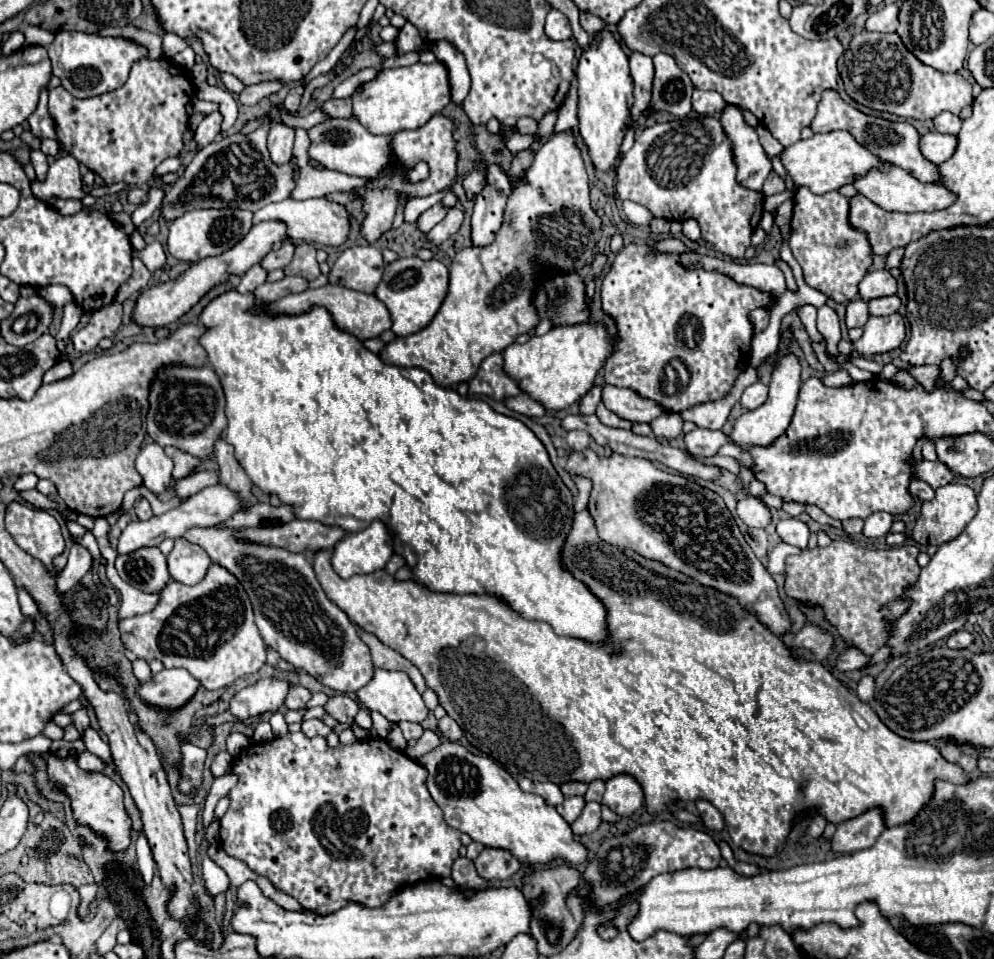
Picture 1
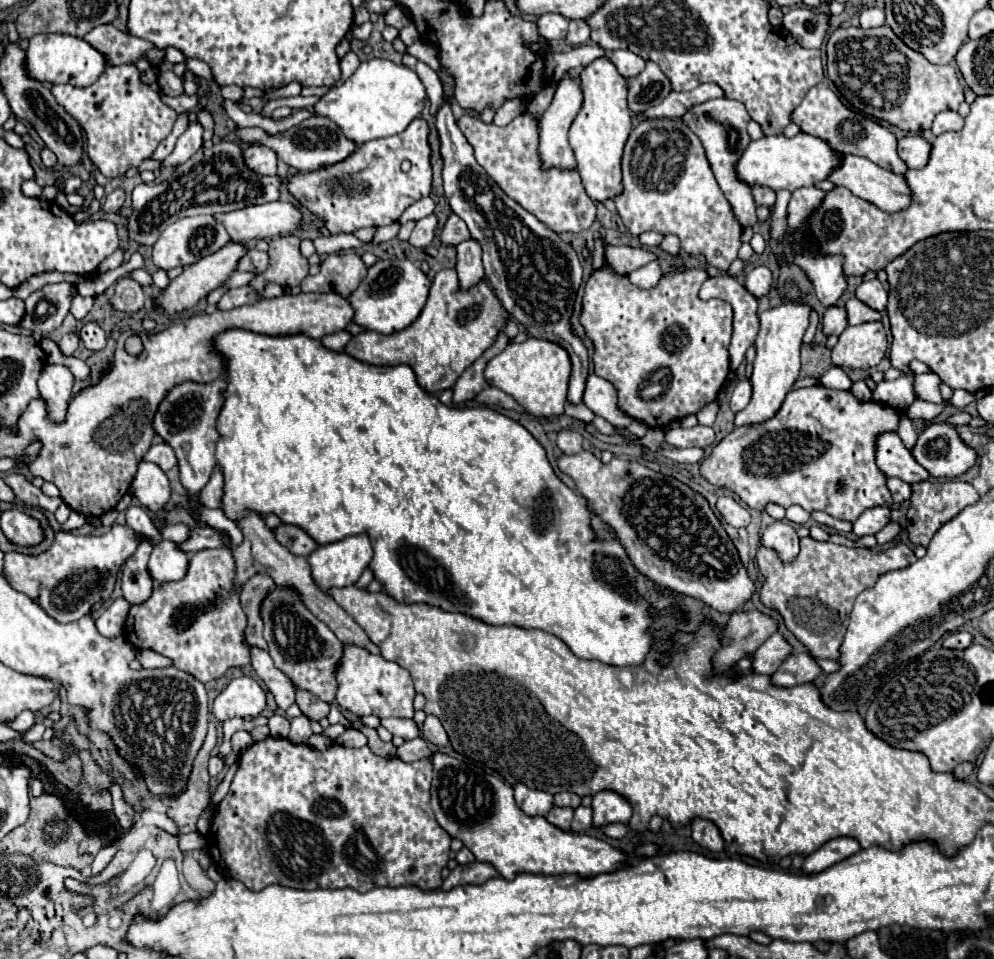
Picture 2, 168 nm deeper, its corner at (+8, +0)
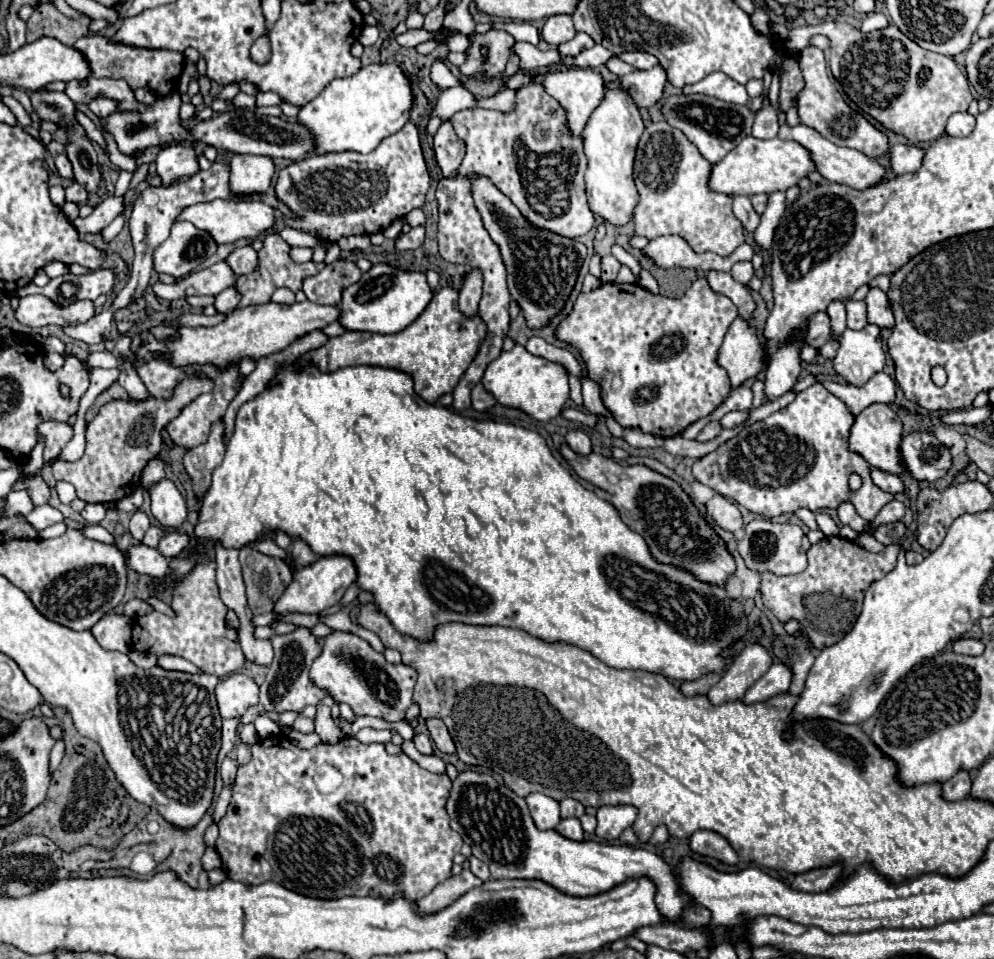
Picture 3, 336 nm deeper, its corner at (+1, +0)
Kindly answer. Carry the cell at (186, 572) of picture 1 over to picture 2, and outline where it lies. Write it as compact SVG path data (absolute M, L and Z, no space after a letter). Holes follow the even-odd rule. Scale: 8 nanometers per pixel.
M163 540L153 546L151 558L149 558L149 574L157 582L171 582L181 580L187 572L189 558L179 546L171 540Z

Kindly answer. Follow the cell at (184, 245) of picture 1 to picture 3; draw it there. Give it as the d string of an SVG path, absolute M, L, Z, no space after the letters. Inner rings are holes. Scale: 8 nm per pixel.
M176 222L170 236L154 252L154 270L180 278L214 256L216 248L210 232L190 222Z

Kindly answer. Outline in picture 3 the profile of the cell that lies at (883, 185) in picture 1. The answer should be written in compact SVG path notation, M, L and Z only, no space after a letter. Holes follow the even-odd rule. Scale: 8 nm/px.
M782 124L780 126L780 132L778 132L780 138L786 138L786 140L794 140L794 142L800 142L804 148L810 150L812 154L812 160L818 168L818 172L828 180L828 182L838 182L838 184L846 184L850 188L856 188L856 190L866 190L866 188L872 188L880 182L886 182L886 168L880 166L874 158L870 156L864 156L862 152L856 152L852 148L842 148L842 146L836 146L832 144L830 140L826 140L824 136L820 136L816 130L808 128L808 126L786 126Z

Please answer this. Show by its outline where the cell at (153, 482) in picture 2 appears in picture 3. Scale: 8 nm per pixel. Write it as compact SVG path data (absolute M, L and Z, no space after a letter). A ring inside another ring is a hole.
M168 478L156 482L148 488L152 502L152 516L166 528L178 528L188 514L186 500L178 492L176 484Z

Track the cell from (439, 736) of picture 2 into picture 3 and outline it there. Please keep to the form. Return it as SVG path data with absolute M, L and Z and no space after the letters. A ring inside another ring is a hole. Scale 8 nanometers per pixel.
M440 718L426 720L426 726L428 726L428 732L430 732L430 738L434 740L434 744L438 746L440 752L446 752L446 754L454 754L456 752L454 742L452 742L448 730L446 730L446 724Z

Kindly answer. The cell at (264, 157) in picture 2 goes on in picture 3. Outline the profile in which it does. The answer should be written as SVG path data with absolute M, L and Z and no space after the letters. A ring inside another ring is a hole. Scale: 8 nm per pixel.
M242 156L230 160L232 192L268 192L274 178L274 160L268 156Z

